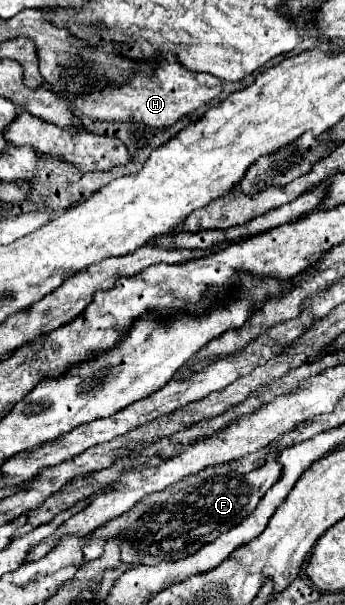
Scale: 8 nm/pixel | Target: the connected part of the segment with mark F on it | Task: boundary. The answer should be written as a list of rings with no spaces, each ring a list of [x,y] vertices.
[[[270,454],[264,466],[248,474],[232,472],[226,476],[214,476],[174,494],[170,500],[154,506],[122,532],[122,560],[126,564],[160,564],[194,554],[198,548],[216,540],[222,532],[246,518],[278,476],[280,466],[276,462],[276,454]]]

